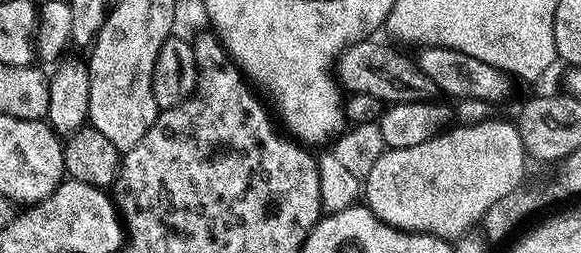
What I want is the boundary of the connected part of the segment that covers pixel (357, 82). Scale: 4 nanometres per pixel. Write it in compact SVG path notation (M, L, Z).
M366 38L357 41L348 46L338 57L337 78L344 89L346 86L350 93L379 95L384 101L392 103L430 100L438 95L439 89L436 84L427 73L422 71L414 57L411 59L376 40L375 38Z

